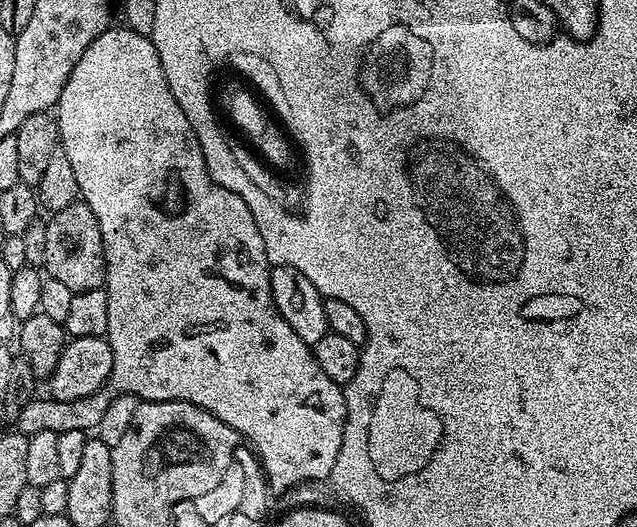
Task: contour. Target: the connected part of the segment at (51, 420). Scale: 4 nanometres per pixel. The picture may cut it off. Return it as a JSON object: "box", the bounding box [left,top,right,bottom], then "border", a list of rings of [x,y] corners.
{"box":[16,26,345,494],"border":[[[110,26],[106,28],[103,34],[99,34],[99,38],[95,38],[95,42],[91,42],[91,46],[87,46],[87,50],[83,50],[83,58],[79,58],[79,62],[75,62],[75,70],[71,70],[71,78],[67,78],[67,86],[63,86],[63,94],[57,100],[55,109],[55,119],[57,122],[57,135],[59,137],[60,151],[67,154],[67,158],[71,162],[71,167],[75,169],[75,182],[79,182],[80,199],[87,205],[91,206],[91,214],[95,214],[95,218],[99,218],[99,230],[103,234],[103,250],[105,251],[105,293],[107,294],[107,339],[111,346],[111,354],[113,361],[111,362],[111,374],[109,375],[108,386],[100,388],[95,394],[87,394],[87,398],[75,398],[71,402],[63,402],[62,400],[54,400],[52,398],[34,398],[29,404],[25,405],[22,412],[16,416],[16,431],[22,432],[25,436],[34,436],[39,434],[39,430],[51,430],[52,432],[62,432],[63,430],[83,430],[88,433],[90,430],[96,429],[99,418],[103,418],[107,406],[112,402],[115,393],[120,394],[126,392],[132,396],[136,396],[138,401],[147,400],[178,400],[179,402],[191,402],[195,406],[199,406],[203,410],[207,410],[215,418],[219,418],[219,422],[223,422],[227,426],[231,426],[231,430],[235,430],[238,437],[255,453],[260,461],[261,471],[268,483],[268,487],[280,494],[285,494],[290,488],[297,484],[309,483],[312,480],[328,481],[333,475],[333,467],[335,466],[335,458],[339,458],[339,446],[343,442],[343,430],[345,429],[345,393],[342,385],[331,382],[331,378],[327,378],[327,374],[323,374],[323,369],[319,366],[319,362],[315,362],[313,350],[310,345],[303,342],[303,338],[299,338],[299,334],[295,334],[295,330],[291,330],[291,326],[287,326],[287,322],[283,322],[283,318],[279,314],[279,310],[275,306],[275,302],[271,298],[271,282],[269,281],[270,263],[263,246],[263,234],[259,234],[259,226],[255,226],[255,218],[251,218],[251,210],[247,210],[247,202],[243,202],[243,198],[239,194],[235,194],[231,190],[227,190],[223,186],[219,186],[211,178],[211,174],[207,174],[207,166],[203,162],[203,150],[199,150],[199,138],[195,138],[195,130],[191,130],[191,122],[187,122],[187,114],[183,114],[183,110],[179,110],[179,102],[175,102],[175,94],[171,94],[171,86],[167,86],[167,78],[163,74],[163,66],[159,62],[159,54],[155,50],[152,39],[150,37],[133,32],[130,28],[124,26]]]}

